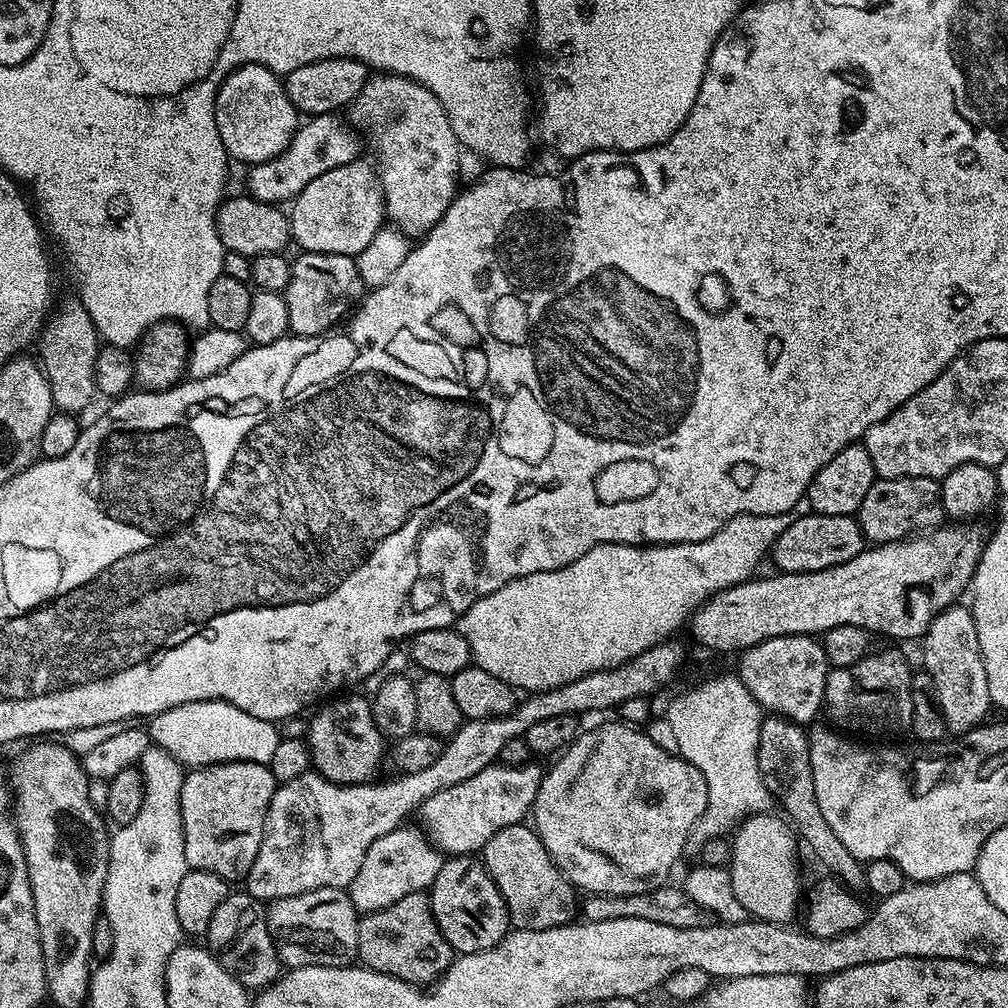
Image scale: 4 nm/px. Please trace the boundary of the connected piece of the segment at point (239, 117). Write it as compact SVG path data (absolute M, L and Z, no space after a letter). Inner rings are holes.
M244 64L219 85L214 118L229 157L251 166L281 156L298 127L298 113L286 94L283 79L266 66Z

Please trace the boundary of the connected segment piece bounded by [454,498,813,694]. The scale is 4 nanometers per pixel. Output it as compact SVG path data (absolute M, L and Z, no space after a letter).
M805 498L794 502L794 506L782 514L742 514L741 516L730 518L724 524L721 524L715 534L702 542L694 542L693 544L645 545L599 544L590 550L586 550L586 554L582 554L582 558L578 558L558 570L526 574L522 578L510 581L506 586L502 586L490 594L486 594L481 600L475 600L461 614L460 619L456 621L454 627L456 631L462 634L462 638L466 638L466 642L470 646L470 650L472 651L472 664L477 668L486 670L486 674L494 674L494 678L502 678L502 682L511 684L513 689L521 690L520 688L525 688L523 691L531 694L533 692L545 692L551 688L566 686L568 682L574 682L586 674L594 674L607 668L616 668L618 665L634 659L638 654L650 650L655 644L660 644L663 640L675 637L677 635L676 631L683 624L685 627L691 621L693 612L701 604L706 603L712 596L717 596L722 590L726 590L735 584L741 584L742 581L749 579L755 573L752 571L759 566L760 559L763 556L765 559L769 555L773 542L778 538L778 534L782 534L782 530L786 530L786 526L798 522L798 518L802 518L803 516L811 516L812 513L812 503Z

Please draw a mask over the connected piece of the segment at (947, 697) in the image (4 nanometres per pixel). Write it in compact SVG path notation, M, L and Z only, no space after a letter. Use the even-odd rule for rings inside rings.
M960 607L942 610L942 614L930 622L922 637L922 668L936 684L938 702L942 702L942 714L952 734L963 734L971 728L979 728L989 719L988 708L993 707L990 682L986 682L986 662L982 662L982 650L978 646L978 626L974 626L971 607Z

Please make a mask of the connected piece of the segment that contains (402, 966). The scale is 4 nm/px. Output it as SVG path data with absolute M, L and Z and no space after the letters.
M428 892L406 894L406 898L398 898L394 906L361 915L359 922L356 954L363 967L373 968L407 984L431 986L452 965L454 953L434 918Z

